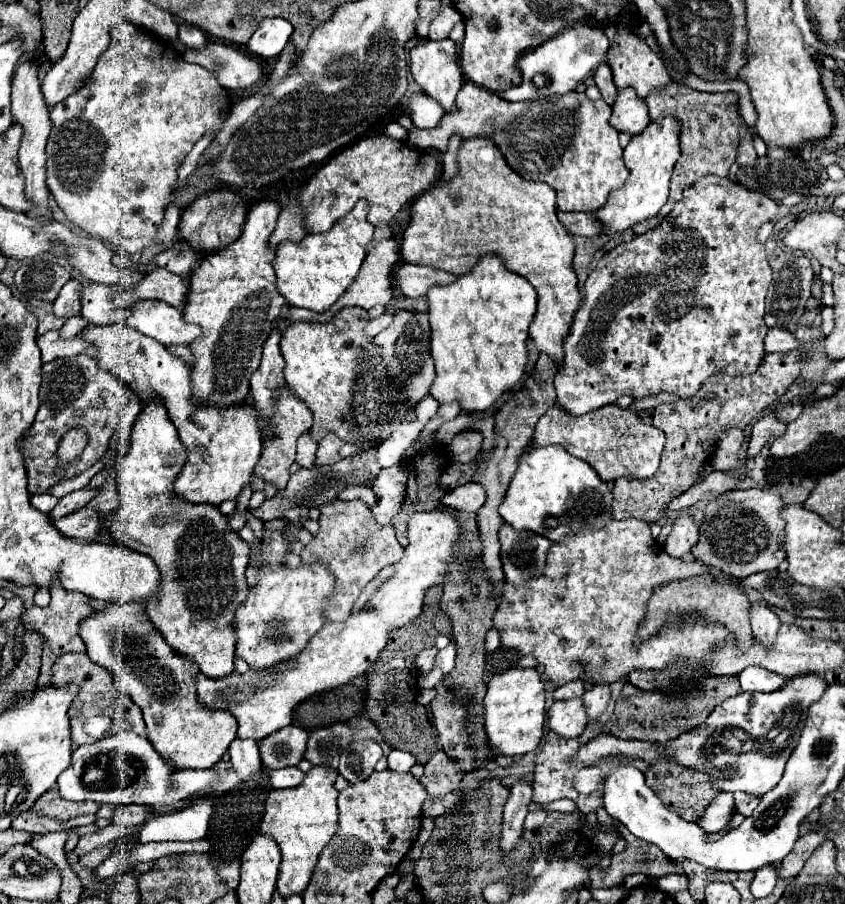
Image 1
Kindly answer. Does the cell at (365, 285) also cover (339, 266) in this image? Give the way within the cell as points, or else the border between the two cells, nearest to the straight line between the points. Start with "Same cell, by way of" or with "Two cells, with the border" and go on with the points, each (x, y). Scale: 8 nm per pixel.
Two cells, with the border (292, 308), (308, 309), (317, 313), (328, 311), (329, 307), (356, 281), (368, 252)

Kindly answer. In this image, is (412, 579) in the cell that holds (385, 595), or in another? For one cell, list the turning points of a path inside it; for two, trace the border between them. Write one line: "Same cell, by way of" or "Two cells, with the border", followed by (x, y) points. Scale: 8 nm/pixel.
Same cell, by way of (399, 590)

